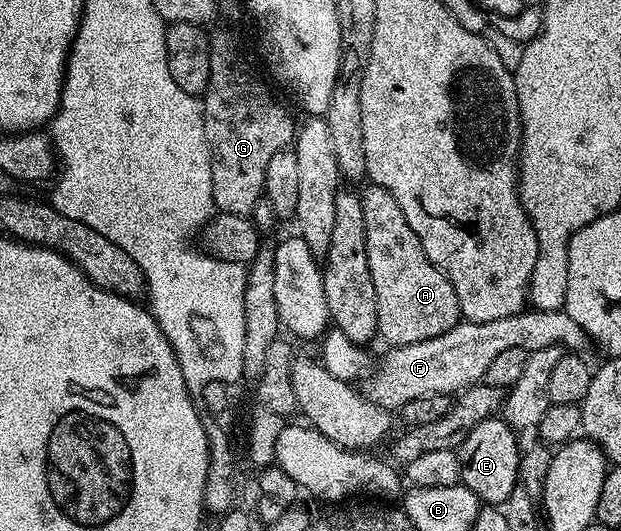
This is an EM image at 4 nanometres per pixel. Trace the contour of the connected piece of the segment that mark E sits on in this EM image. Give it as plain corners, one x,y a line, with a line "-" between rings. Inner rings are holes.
500,416
489,417
475,427
459,446
461,458
461,484
466,485
477,500
486,506
500,507
519,488
521,449
517,445
518,434

